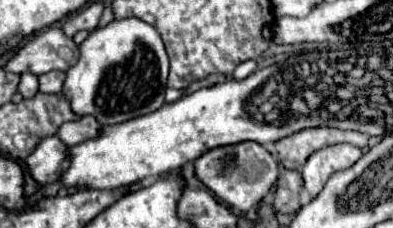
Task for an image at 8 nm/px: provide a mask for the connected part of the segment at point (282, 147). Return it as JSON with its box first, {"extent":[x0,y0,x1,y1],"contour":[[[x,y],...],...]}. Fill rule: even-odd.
{"extent":[275,127,369,169],"contour":[[[315,127],[315,129],[303,129],[301,133],[293,133],[277,141],[275,149],[285,169],[301,169],[309,159],[309,155],[317,149],[323,149],[327,145],[337,145],[337,143],[351,143],[367,151],[367,139],[369,139],[367,135],[357,131]]]}

